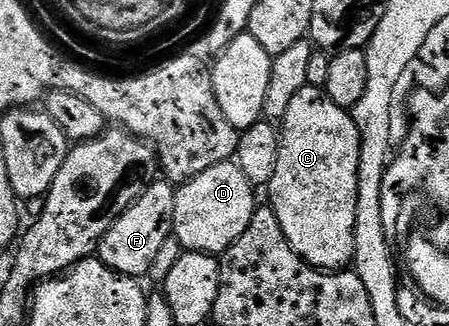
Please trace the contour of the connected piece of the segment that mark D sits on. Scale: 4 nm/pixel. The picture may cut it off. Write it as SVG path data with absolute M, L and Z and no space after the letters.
M237 161L221 162L208 168L208 172L200 172L200 176L190 178L175 189L173 237L178 239L183 251L195 250L215 256L225 254L233 242L244 236L244 228L252 224L256 209L254 194L255 187L250 185Z

